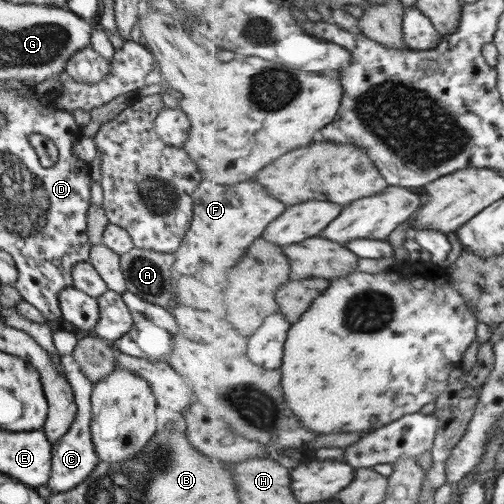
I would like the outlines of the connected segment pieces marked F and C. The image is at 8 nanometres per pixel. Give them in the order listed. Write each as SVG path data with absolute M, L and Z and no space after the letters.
M201 180L192 194L192 211L189 227L180 243L181 250L176 250L173 255L179 256L179 260L183 258L183 262L191 262L193 266L197 256L207 264L223 264L225 268L233 269L265 228L285 212L285 204L269 196L261 184L251 180L229 186L207 184Z
M72 355L60 357L62 370L75 398L76 413L75 418L71 421L69 429L59 440L55 440L51 445L51 468L49 479L45 486L51 490L51 493L65 492L74 486L77 486L82 480L85 480L89 473L97 465L98 458L95 454L90 436L90 392L92 382L85 379L79 371L77 364L73 361Z

